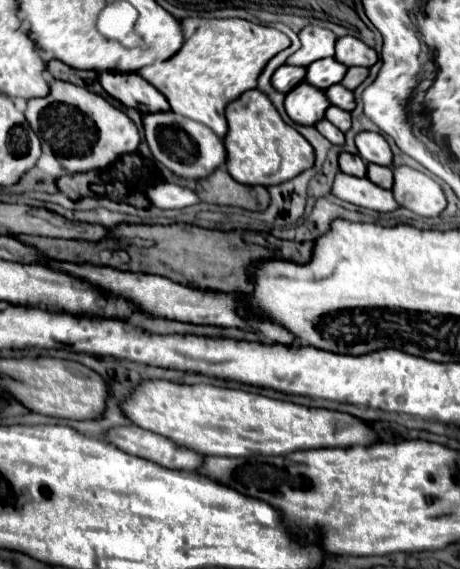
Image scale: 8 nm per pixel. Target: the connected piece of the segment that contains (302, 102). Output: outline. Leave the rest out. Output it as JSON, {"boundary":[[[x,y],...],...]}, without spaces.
{"boundary":[[[306,82],[298,84],[298,88],[286,94],[284,100],[286,114],[296,124],[304,124],[304,126],[314,126],[318,120],[322,120],[328,106],[330,102],[326,100],[326,94]]]}

